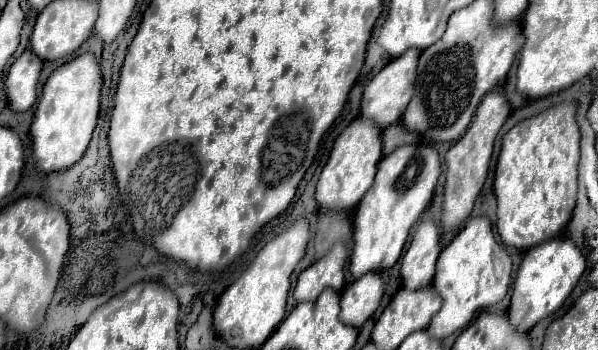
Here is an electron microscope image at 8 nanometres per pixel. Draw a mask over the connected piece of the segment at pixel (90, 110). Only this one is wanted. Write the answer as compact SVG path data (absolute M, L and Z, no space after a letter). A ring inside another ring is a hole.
M91 52L65 62L49 76L31 124L33 156L41 172L67 170L85 154L99 116L99 94L101 68Z

